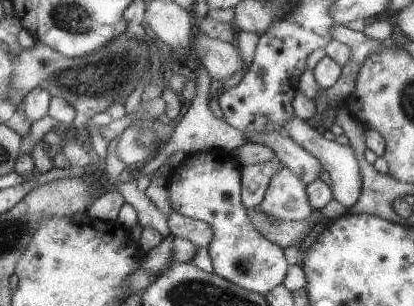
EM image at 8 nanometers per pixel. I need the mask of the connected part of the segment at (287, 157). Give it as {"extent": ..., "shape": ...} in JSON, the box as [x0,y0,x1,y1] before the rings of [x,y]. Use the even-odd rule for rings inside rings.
{"extent":[244,131,320,185],"shape":[[[277,131],[272,133],[244,133],[250,142],[269,146],[276,156],[279,156],[281,164],[288,167],[304,185],[311,183],[318,177],[320,164],[304,149],[301,149],[289,137],[282,137]]]}

